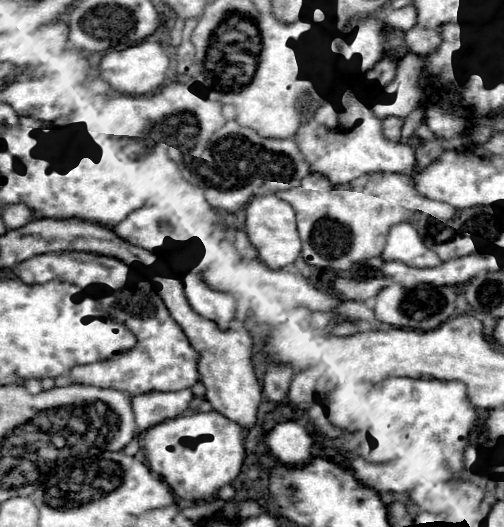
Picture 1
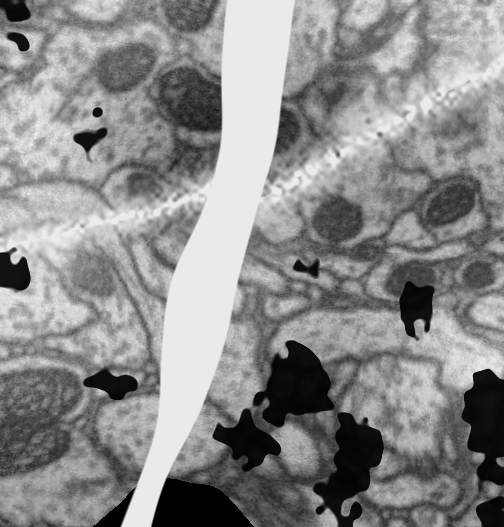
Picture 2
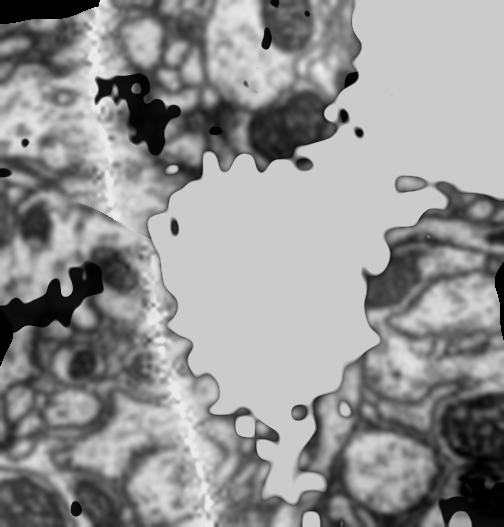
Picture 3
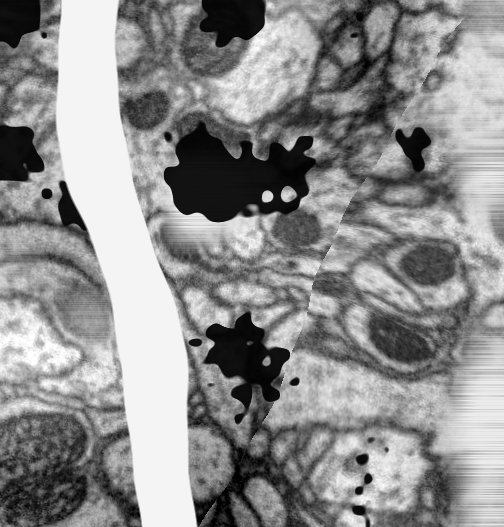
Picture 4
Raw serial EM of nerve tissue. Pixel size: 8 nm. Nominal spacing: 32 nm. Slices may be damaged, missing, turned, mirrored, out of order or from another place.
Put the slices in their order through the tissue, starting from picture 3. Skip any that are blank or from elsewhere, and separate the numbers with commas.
3, 4, 2, 1

